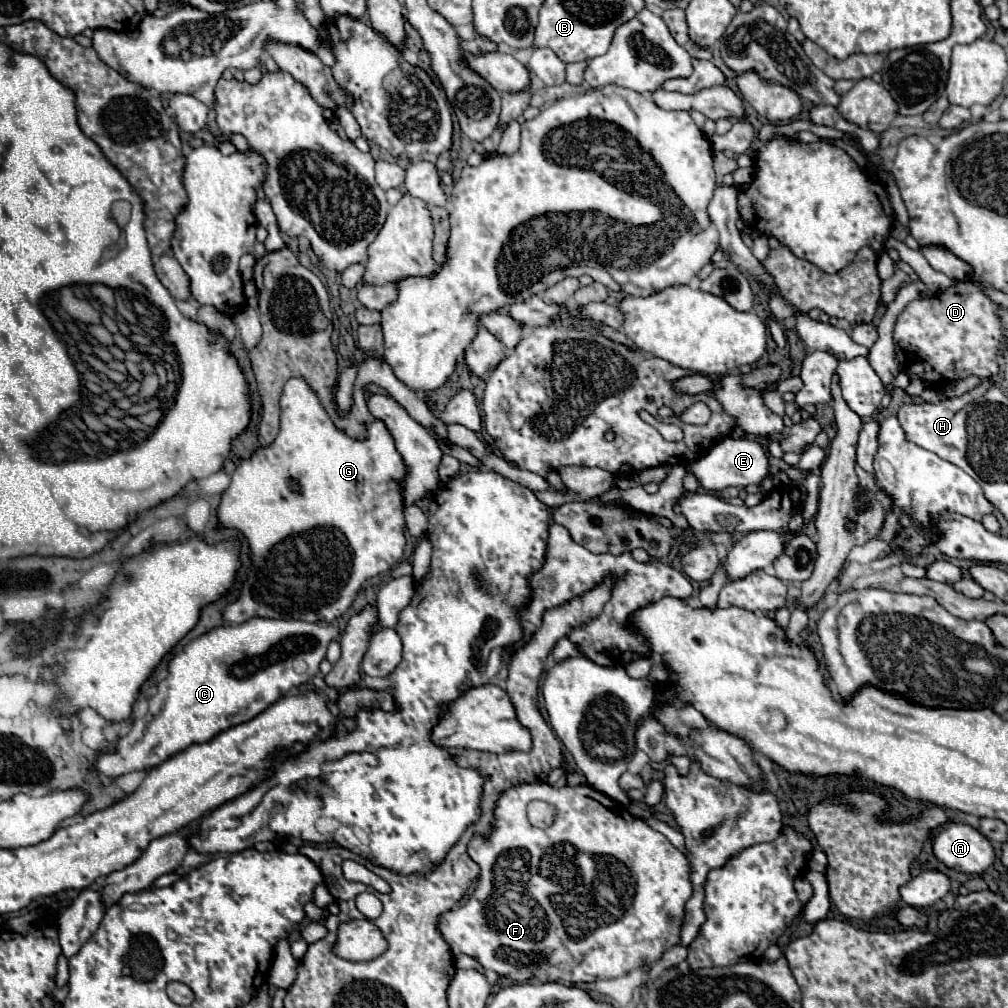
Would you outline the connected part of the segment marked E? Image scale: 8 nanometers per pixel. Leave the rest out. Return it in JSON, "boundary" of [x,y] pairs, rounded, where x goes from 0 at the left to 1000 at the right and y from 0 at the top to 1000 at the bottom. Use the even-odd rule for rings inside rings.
{"boundary":[[[716,436],[712,438],[712,441],[708,441],[698,453],[694,453],[692,457],[681,461],[681,467],[687,469],[694,483],[706,489],[712,489],[720,483],[742,483],[742,481],[750,481],[754,479],[760,469],[762,469],[764,461],[762,461],[762,449],[750,439],[750,438],[742,438],[742,436]]]}

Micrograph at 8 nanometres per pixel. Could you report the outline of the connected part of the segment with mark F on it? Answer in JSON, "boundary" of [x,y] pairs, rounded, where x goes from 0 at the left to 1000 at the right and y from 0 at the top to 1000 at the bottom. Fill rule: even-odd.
{"boundary":[[[526,777],[526,779],[514,779],[514,781],[504,783],[502,787],[496,789],[496,795],[492,799],[492,816],[490,816],[490,824],[488,824],[486,832],[470,830],[464,838],[464,848],[476,858],[476,870],[474,870],[470,886],[456,900],[438,906],[437,914],[435,914],[435,922],[440,928],[440,932],[446,938],[450,947],[462,945],[462,947],[474,951],[474,955],[480,961],[488,961],[498,969],[506,969],[510,973],[524,973],[524,971],[532,969],[534,973],[560,973],[560,975],[567,975],[567,977],[587,975],[591,971],[611,971],[611,969],[623,967],[629,961],[635,961],[641,953],[645,953],[645,955],[653,953],[661,941],[675,936],[679,898],[687,890],[687,874],[685,874],[687,862],[685,862],[683,850],[679,846],[675,846],[657,826],[649,824],[641,814],[637,814],[629,809],[625,811],[625,805],[621,801],[617,801],[615,797],[609,797],[599,787],[585,783],[585,779],[573,779],[573,781],[562,779],[556,783],[550,783],[544,777]],[[530,793],[542,795],[552,803],[550,814],[542,822],[530,820],[522,811],[522,799]]]}

